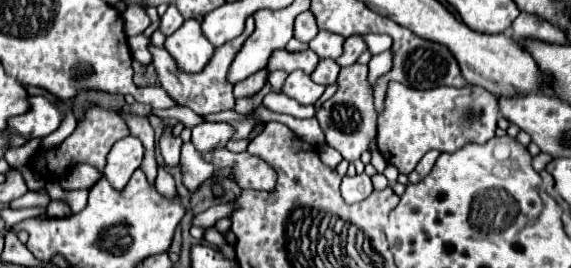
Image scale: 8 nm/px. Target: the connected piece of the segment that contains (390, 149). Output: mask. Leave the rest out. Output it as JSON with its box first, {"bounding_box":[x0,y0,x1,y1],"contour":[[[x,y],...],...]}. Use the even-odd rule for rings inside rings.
{"bounding_box":[378,81,498,175],"contour":[[[392,81],[386,93],[386,107],[378,117],[378,149],[388,163],[396,165],[398,171],[406,175],[414,171],[416,163],[430,149],[454,153],[466,143],[486,143],[492,139],[498,113],[498,99],[482,91],[482,87],[466,85],[462,89],[436,87],[418,91]]]}

